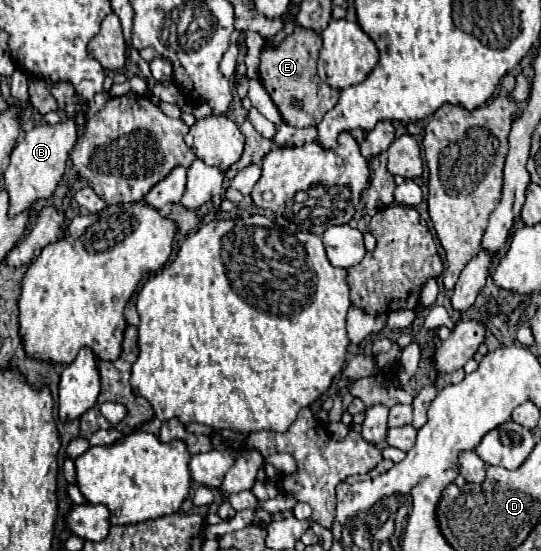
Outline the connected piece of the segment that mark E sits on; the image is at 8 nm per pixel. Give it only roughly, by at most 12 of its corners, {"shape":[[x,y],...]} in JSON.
{"shape":[[296,26],[260,54],[284,122],[316,126],[339,91],[316,74],[320,34]]}

